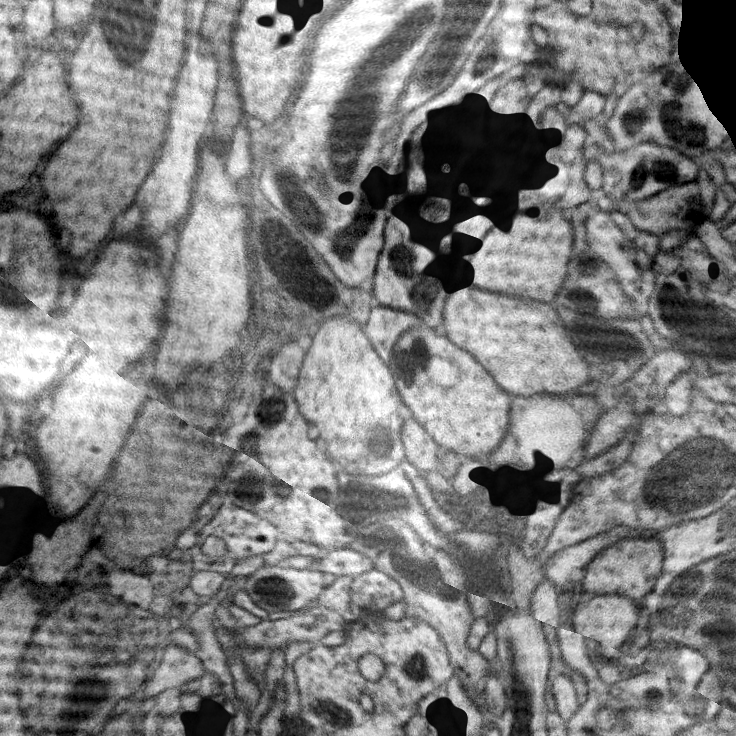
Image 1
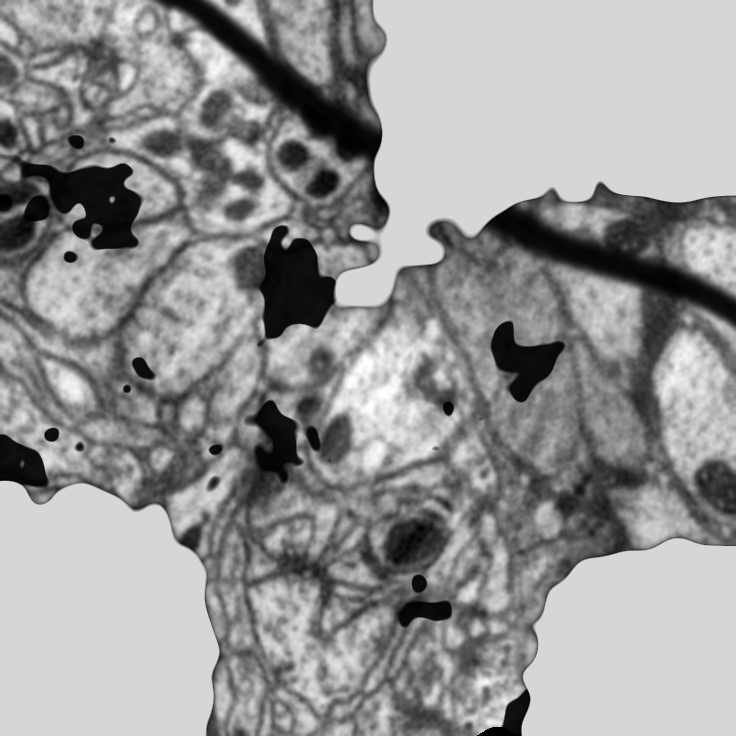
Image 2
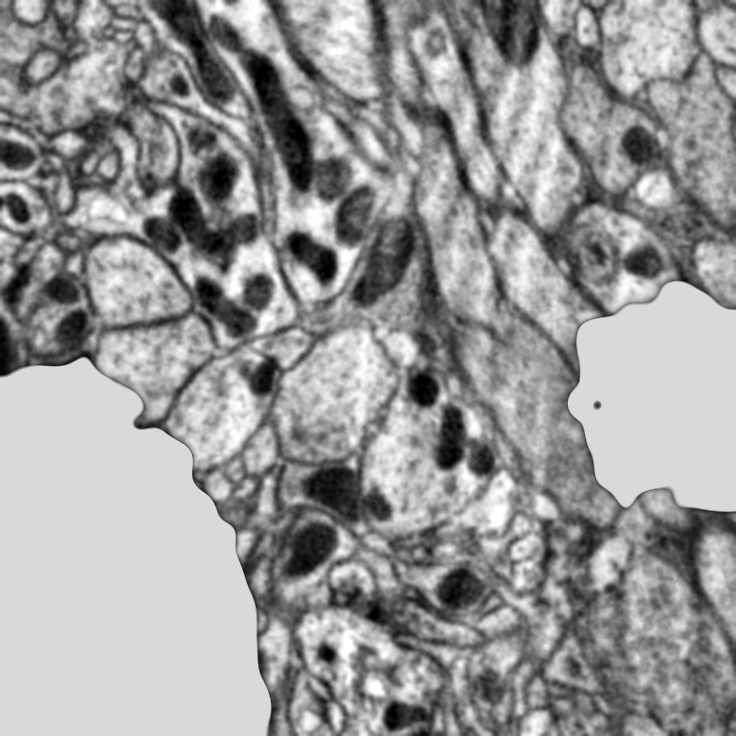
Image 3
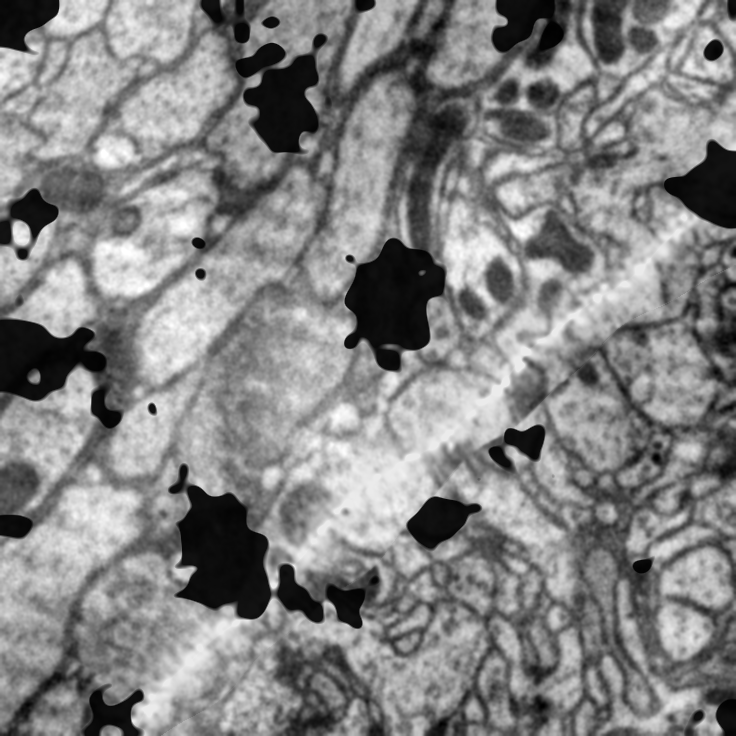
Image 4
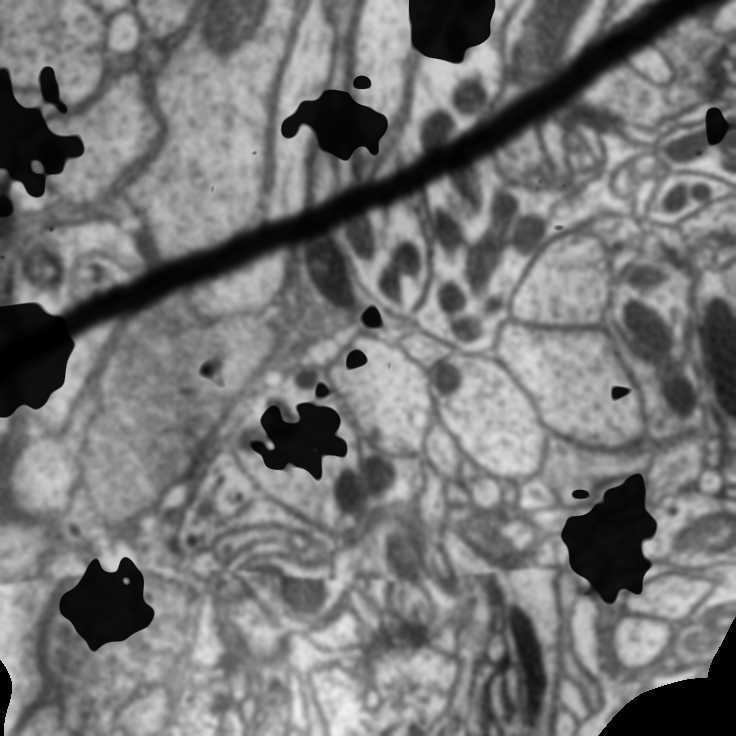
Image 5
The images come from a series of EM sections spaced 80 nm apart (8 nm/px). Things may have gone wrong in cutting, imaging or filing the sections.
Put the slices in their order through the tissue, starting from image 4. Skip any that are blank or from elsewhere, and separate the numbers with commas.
4, 2, 5, 3, 1

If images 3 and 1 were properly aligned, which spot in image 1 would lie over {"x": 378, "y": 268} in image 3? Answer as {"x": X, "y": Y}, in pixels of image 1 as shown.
{"x": 304, "y": 272}

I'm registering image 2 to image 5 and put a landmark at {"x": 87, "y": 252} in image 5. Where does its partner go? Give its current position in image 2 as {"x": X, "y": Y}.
{"x": 589, "y": 229}

